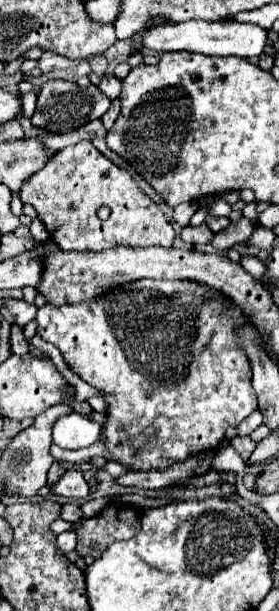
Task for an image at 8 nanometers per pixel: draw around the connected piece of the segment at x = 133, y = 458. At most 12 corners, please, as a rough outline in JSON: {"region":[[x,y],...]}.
{"region":[[214,288],[38,308],[110,406],[104,456],[164,470],[256,410]]}

